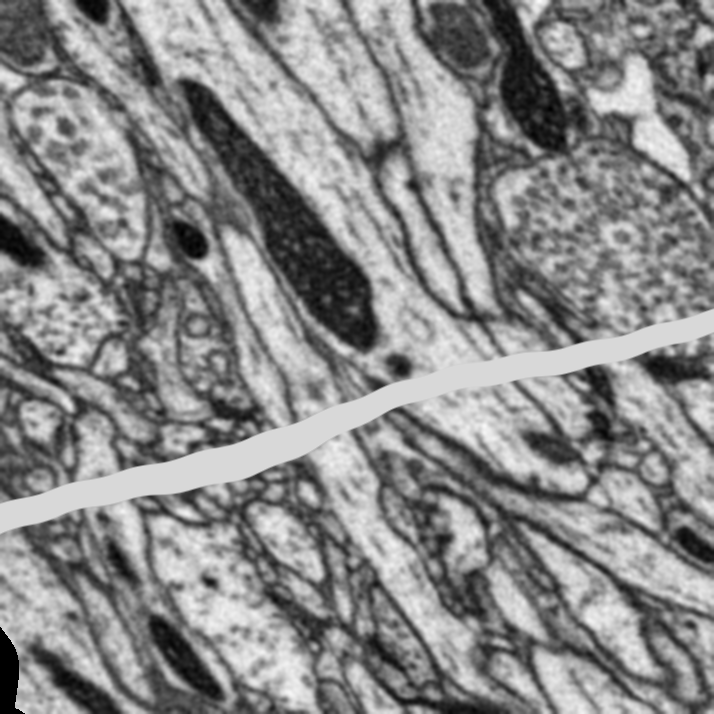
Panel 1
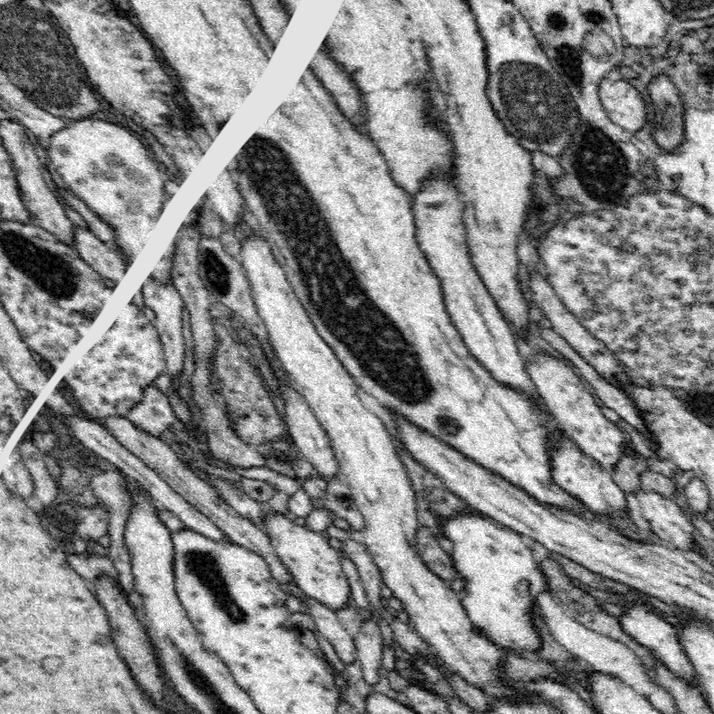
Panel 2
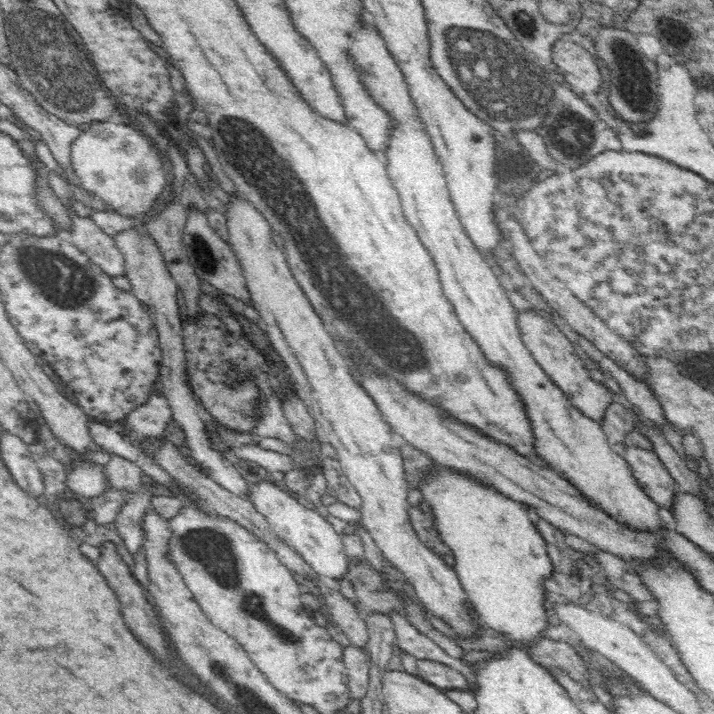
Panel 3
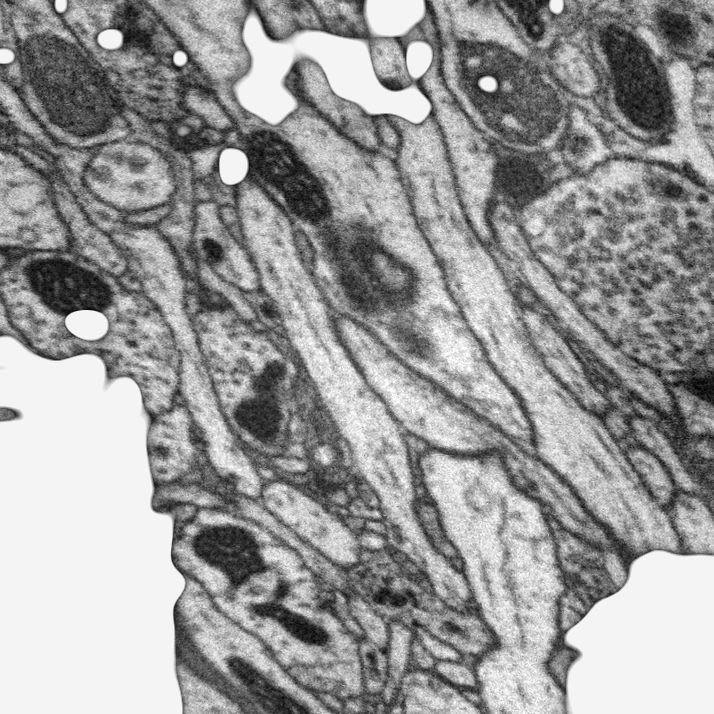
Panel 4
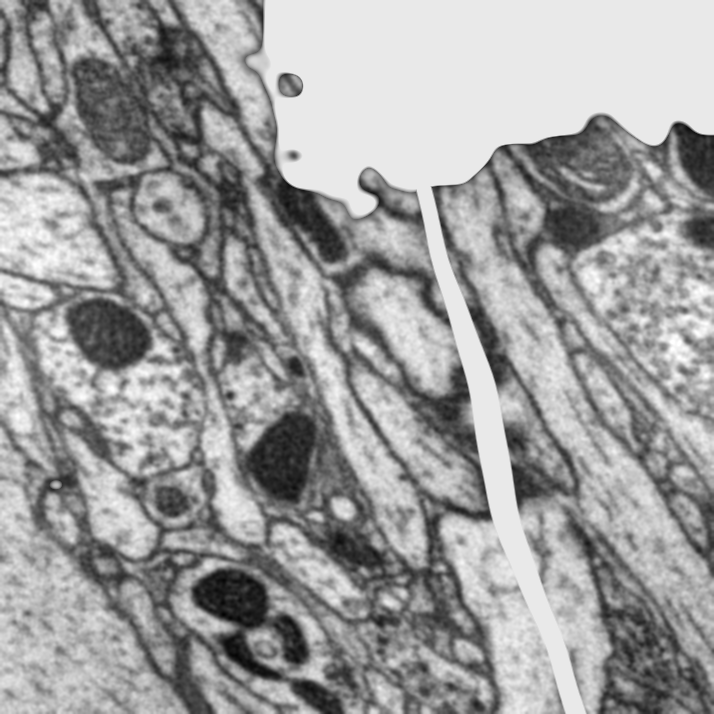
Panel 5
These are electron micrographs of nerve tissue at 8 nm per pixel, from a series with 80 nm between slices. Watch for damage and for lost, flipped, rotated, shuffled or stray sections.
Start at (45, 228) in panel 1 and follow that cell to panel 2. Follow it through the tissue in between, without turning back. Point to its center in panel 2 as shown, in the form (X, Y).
(39, 198)

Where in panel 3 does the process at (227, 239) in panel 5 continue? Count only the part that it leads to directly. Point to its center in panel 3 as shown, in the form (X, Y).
(213, 259)

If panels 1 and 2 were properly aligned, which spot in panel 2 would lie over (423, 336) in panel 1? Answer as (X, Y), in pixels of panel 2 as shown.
(460, 388)

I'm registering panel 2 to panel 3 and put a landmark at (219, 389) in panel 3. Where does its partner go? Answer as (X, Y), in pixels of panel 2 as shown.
(236, 411)

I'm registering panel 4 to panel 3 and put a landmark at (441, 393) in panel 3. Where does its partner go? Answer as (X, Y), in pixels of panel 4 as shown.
(438, 381)

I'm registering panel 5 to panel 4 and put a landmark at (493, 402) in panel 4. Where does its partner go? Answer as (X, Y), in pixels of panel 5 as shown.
(537, 456)

